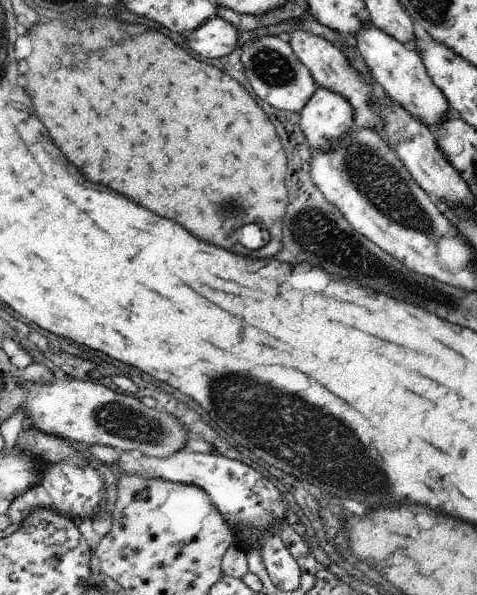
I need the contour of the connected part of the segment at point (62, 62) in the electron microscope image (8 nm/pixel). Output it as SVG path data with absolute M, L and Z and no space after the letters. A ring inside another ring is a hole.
M101 18L101 20L51 20L49 24L39 24L29 32L31 40L33 40L33 52L27 56L27 64L29 70L25 74L27 78L27 92L29 96L33 96L33 104L37 104L37 116L41 116L41 122L45 124L45 128L49 128L49 136L53 136L53 142L57 144L57 148L61 148L61 152L65 152L65 156L69 156L69 160L73 160L73 166L81 168L81 172L85 172L87 180L93 180L93 184L103 184L107 188L113 188L125 196L129 196L131 200L137 200L137 204L149 208L151 212L157 212L159 216L177 220L179 224L185 224L185 228L189 228L189 232L193 232L193 236L197 236L199 240L205 240L209 244L221 246L225 250L249 256L249 258L261 258L261 256L275 256L281 250L281 230L283 230L283 216L285 216L285 208L289 204L287 200L287 188L285 188L285 172L287 172L287 158L285 158L285 150L281 146L281 140L273 128L273 124L269 122L267 114L255 104L255 100L247 94L247 90L235 82L233 78L229 78L227 74L223 74L221 70L217 70L215 66L203 64L199 60L195 60L193 56L189 56L183 48L179 48L171 38L167 38L165 34L145 28L143 24L125 24L113 18ZM249 222L261 222L261 228L267 230L271 234L269 244L265 244L261 250L247 250L241 246L241 242L237 240L235 232Z

